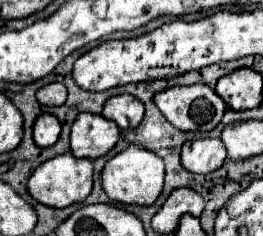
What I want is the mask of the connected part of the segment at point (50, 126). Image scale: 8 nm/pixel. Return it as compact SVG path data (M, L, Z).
M41 114L33 124L33 140L41 148L49 148L57 142L61 124L53 114Z

